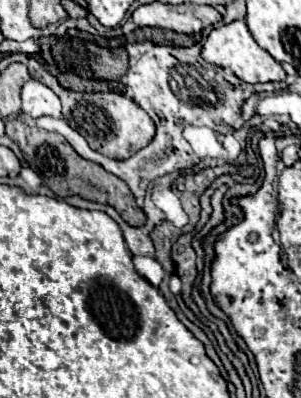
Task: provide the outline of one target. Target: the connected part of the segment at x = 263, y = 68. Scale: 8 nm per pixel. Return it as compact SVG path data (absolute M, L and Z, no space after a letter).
M237 19L237 21L225 23L225 25L213 27L211 33L207 35L203 47L201 47L201 57L207 63L231 69L245 83L265 83L265 81L283 81L285 79L283 67L267 51L263 51L255 43L255 39L247 31L247 25L245 25L243 19Z

